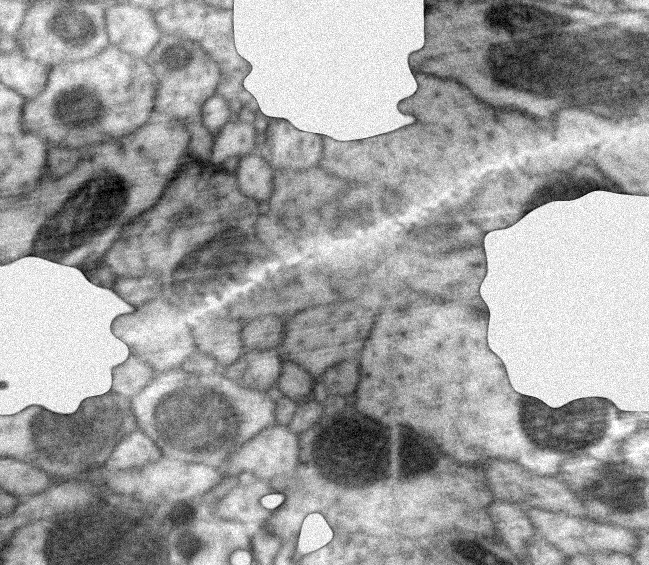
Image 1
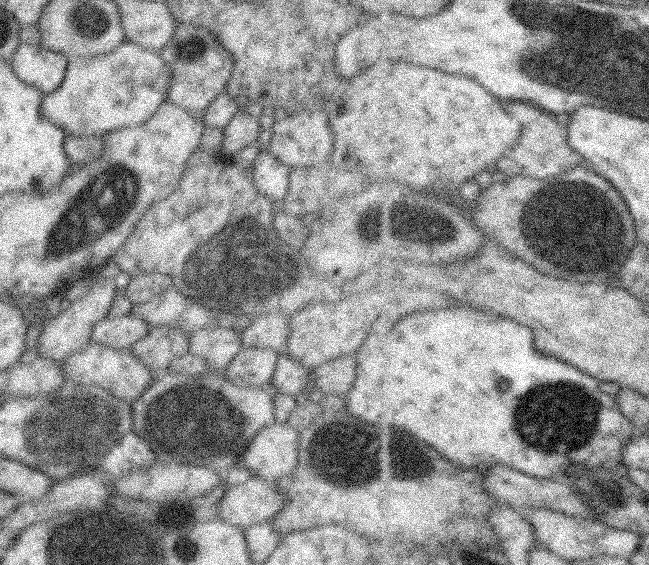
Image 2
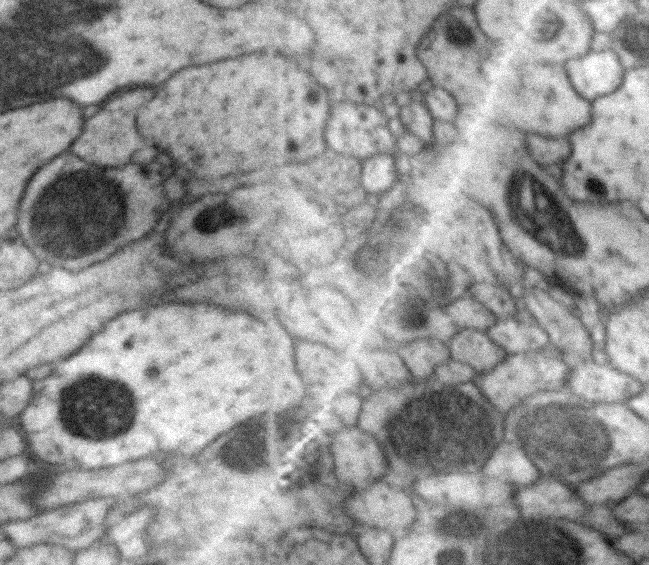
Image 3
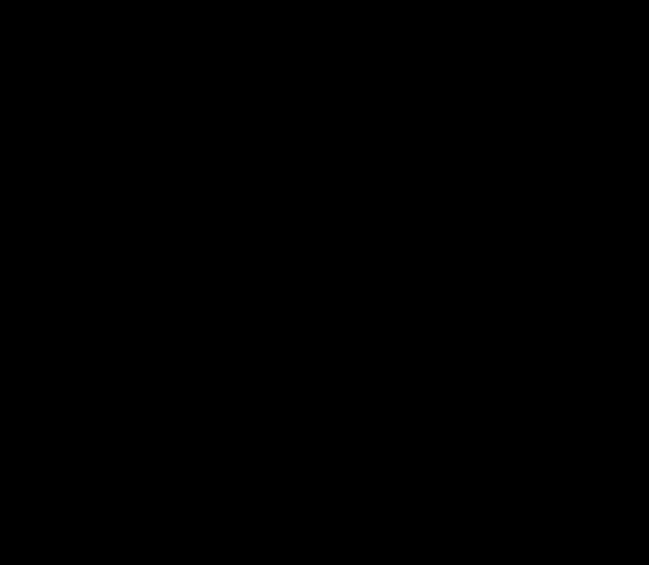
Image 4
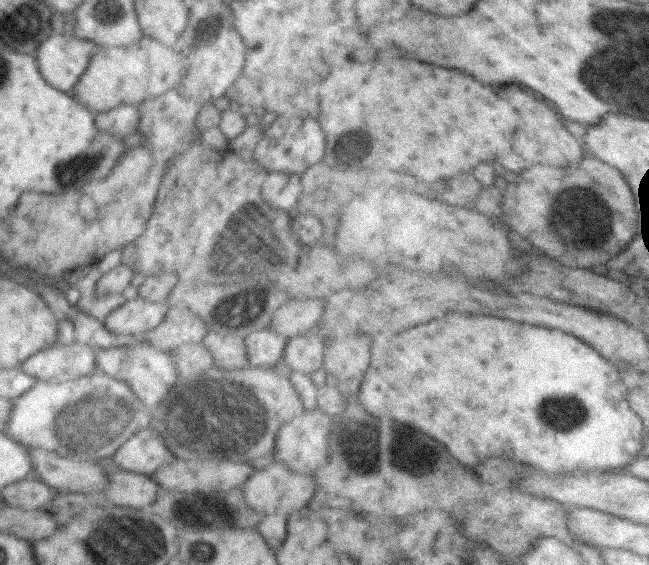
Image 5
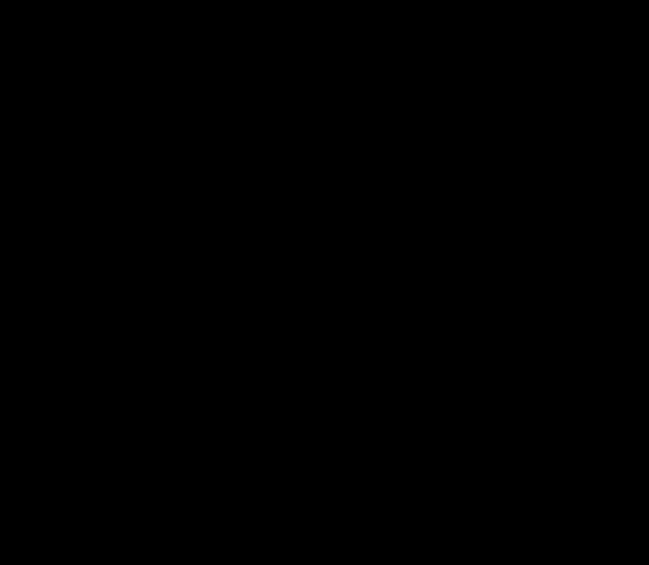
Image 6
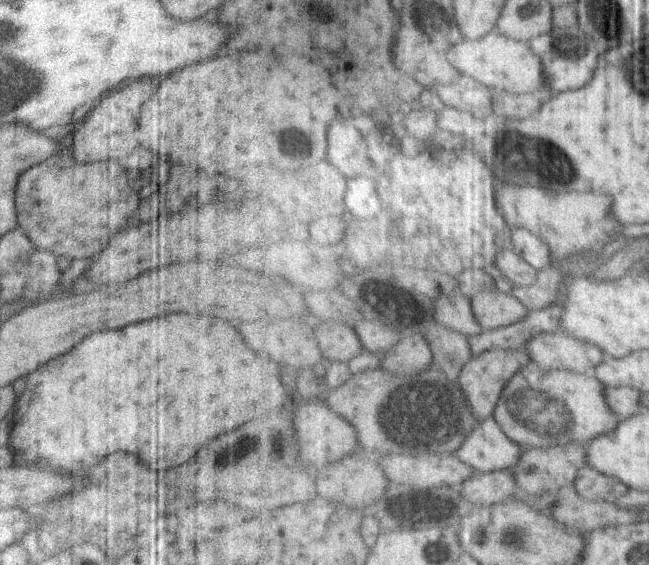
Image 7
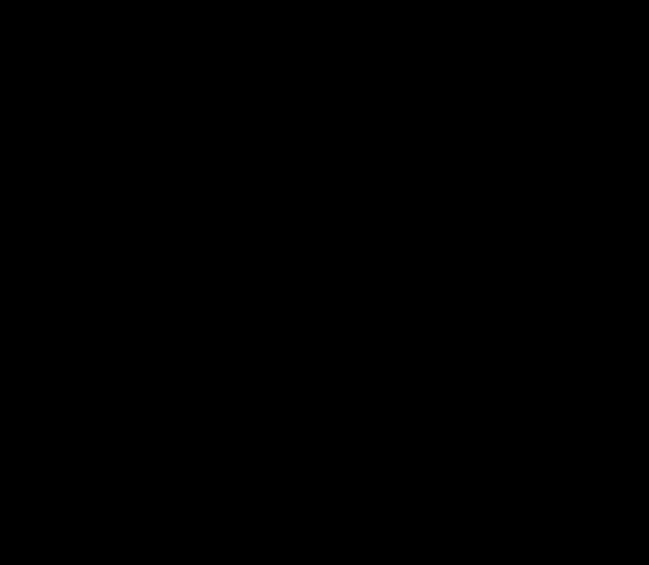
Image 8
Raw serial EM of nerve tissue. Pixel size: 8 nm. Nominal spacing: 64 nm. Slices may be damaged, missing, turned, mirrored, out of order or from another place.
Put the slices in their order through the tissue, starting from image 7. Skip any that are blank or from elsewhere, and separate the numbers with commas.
7, 5, 3, 2, 1

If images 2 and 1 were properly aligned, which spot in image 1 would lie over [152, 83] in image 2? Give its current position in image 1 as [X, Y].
[142, 87]

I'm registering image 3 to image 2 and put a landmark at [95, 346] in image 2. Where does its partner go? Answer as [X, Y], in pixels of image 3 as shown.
[547, 356]

